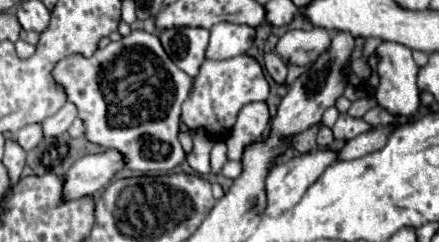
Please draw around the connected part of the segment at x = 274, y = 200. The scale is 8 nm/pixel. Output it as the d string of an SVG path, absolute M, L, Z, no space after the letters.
M318 150L274 166L266 176L266 208L262 214L278 216L298 204L306 188L314 184L332 162L336 162L336 152Z

